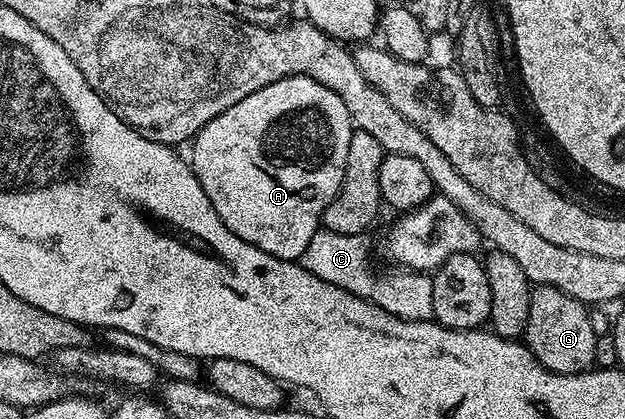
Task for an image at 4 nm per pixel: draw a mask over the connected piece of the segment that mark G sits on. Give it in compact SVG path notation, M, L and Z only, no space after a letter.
M536 286L531 292L525 330L525 346L545 369L562 375L578 375L595 367L597 330L587 316L588 304L556 287Z

